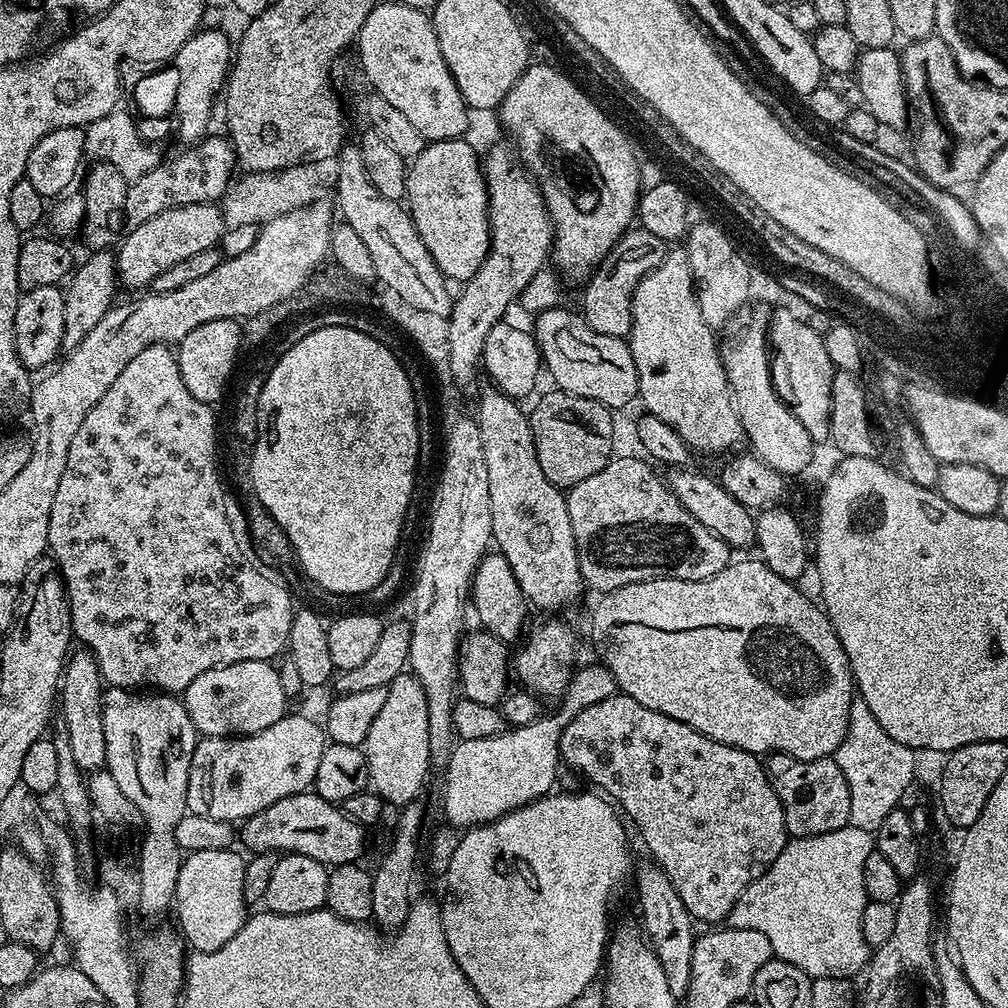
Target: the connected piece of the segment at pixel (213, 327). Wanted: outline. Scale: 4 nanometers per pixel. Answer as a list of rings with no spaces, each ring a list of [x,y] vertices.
[[[215,320],[206,322],[206,326],[198,326],[198,330],[190,330],[186,338],[178,341],[175,349],[178,370],[182,370],[182,382],[198,402],[209,406],[224,396],[228,388],[228,379],[236,368],[236,355],[242,349],[242,328],[235,320]]]

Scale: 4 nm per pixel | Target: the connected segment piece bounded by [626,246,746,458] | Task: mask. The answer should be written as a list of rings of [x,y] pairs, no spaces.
[[[680,246],[673,248],[676,249],[673,252],[671,249],[657,268],[650,270],[650,274],[638,282],[632,295],[632,329],[628,331],[626,339],[630,354],[634,354],[634,366],[640,375],[638,396],[641,401],[644,399],[648,407],[645,409],[673,428],[678,438],[682,438],[682,442],[686,442],[693,453],[705,452],[708,456],[724,458],[739,453],[745,447],[742,422],[738,418],[736,403],[732,400],[718,344],[716,348],[717,333],[706,326],[706,318],[702,318],[702,310],[696,301],[687,251]]]

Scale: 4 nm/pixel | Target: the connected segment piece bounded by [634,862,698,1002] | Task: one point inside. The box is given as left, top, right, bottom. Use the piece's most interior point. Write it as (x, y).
(667, 927)

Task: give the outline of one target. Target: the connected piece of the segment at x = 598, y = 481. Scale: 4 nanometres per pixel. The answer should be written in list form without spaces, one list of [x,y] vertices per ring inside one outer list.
[[[619,456],[609,460],[606,467],[598,470],[598,474],[590,474],[590,478],[578,482],[566,492],[583,583],[603,594],[643,580],[705,580],[722,571],[733,559],[733,549],[722,542],[722,538],[706,530],[702,522],[695,520],[680,505],[661,473],[659,476],[647,459]]]

